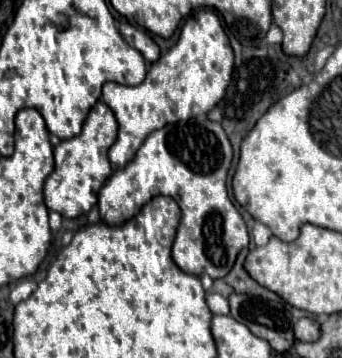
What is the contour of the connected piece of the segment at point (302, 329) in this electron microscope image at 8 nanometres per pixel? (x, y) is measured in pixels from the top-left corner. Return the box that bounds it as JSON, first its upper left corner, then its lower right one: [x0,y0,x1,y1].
[295,318,319,342]

